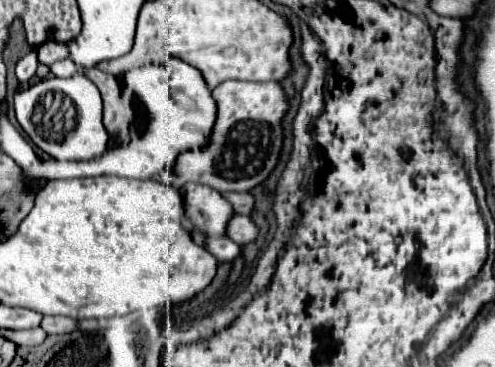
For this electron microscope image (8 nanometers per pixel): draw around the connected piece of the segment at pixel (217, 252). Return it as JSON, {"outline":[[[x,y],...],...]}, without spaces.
{"outline":[[[186,183],[182,189],[180,189],[180,195],[182,195],[182,201],[184,201],[184,229],[188,233],[192,233],[192,229],[200,229],[204,235],[206,235],[206,241],[204,241],[204,249],[208,253],[212,253],[216,257],[218,263],[226,263],[226,261],[232,261],[238,253],[240,253],[240,245],[236,245],[234,241],[230,241],[226,237],[226,225],[230,221],[230,217],[234,215],[234,209],[232,205],[214,189],[206,187],[206,185],[196,185],[196,183]]]}

